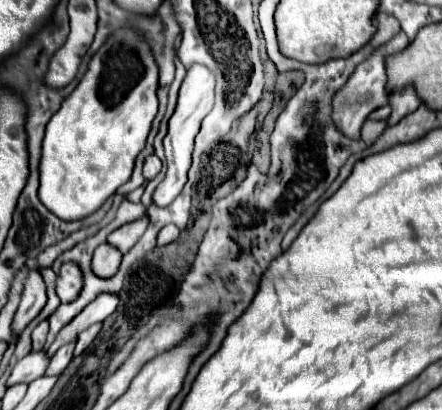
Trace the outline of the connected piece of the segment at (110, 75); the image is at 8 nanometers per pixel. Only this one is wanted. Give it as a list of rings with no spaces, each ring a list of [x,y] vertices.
[[[118,29],[92,57],[86,75],[62,107],[46,125],[40,159],[40,189],[38,199],[50,213],[62,217],[62,221],[80,221],[82,217],[98,211],[114,191],[124,185],[134,167],[136,155],[144,149],[150,123],[158,111],[158,67],[152,59],[148,43],[134,29]]]

